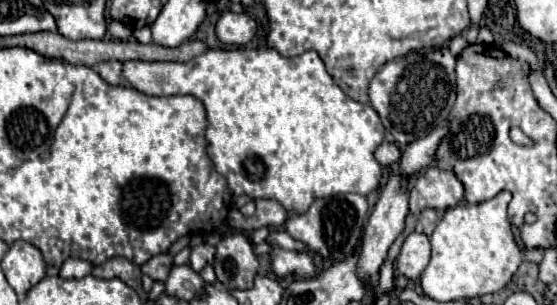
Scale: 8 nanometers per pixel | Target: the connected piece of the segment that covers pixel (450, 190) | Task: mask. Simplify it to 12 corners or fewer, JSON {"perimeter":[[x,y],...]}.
{"perimeter":[[420,172],[410,190],[410,212],[398,237],[414,232],[418,212],[448,210],[464,198],[454,172]]}

